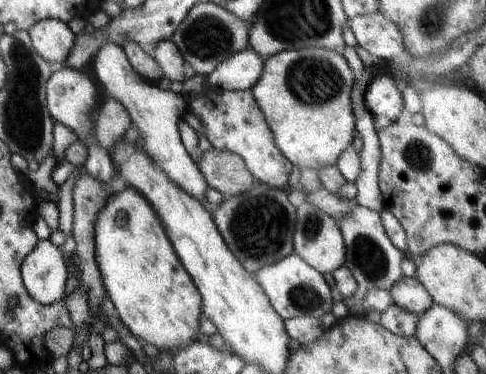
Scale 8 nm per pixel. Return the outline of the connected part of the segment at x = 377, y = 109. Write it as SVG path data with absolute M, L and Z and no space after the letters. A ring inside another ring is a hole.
M390 76L373 78L364 93L366 108L376 116L386 116L392 122L405 114L404 99Z

